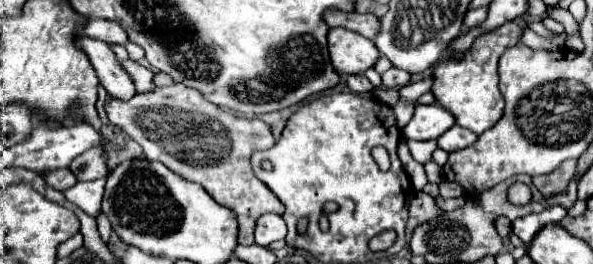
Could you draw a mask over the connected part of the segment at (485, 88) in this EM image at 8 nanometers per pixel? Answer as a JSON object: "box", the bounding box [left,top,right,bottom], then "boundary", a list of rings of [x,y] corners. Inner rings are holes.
{"box":[432,23,524,135],"boundary":[[[504,23],[502,27],[482,35],[466,53],[464,61],[456,63],[452,59],[446,59],[434,69],[432,93],[436,95],[436,101],[456,117],[456,123],[460,127],[482,135],[486,129],[494,127],[500,121],[504,111],[504,97],[498,89],[498,59],[508,47],[518,45],[522,31],[524,29],[516,23]]]}

